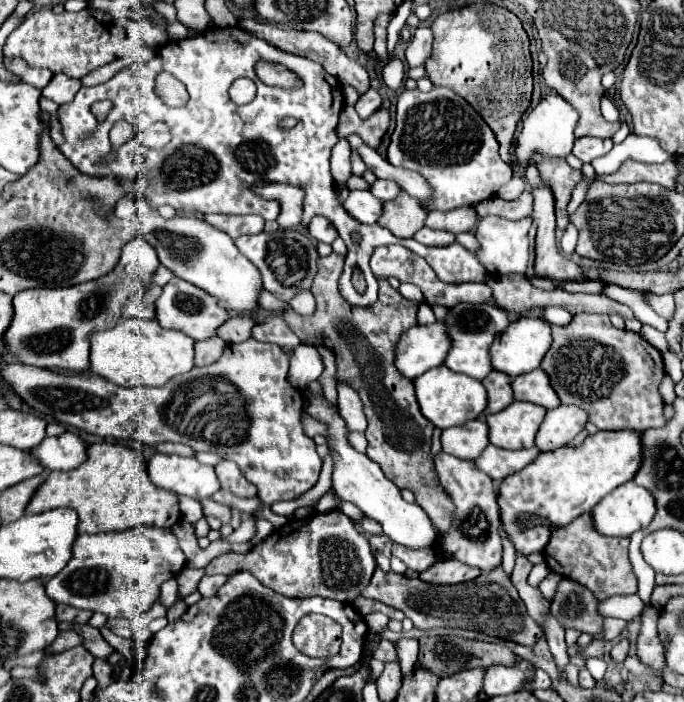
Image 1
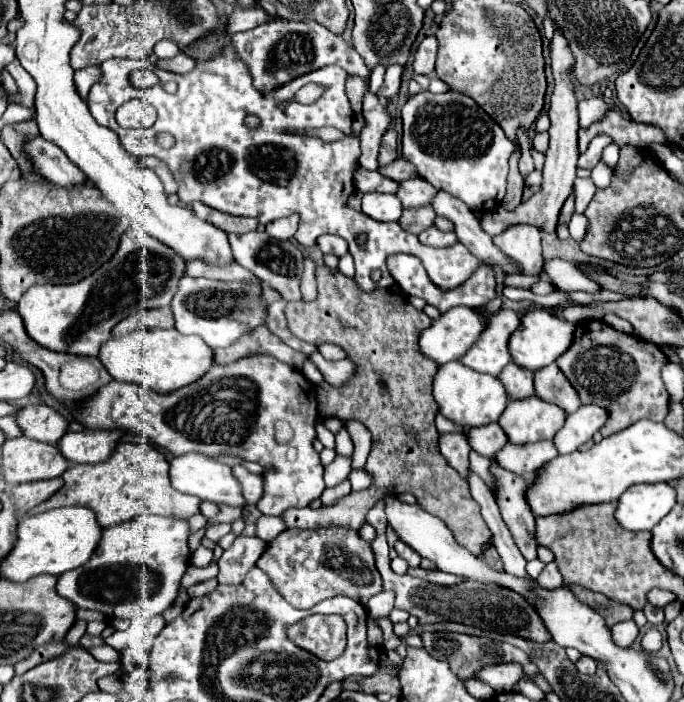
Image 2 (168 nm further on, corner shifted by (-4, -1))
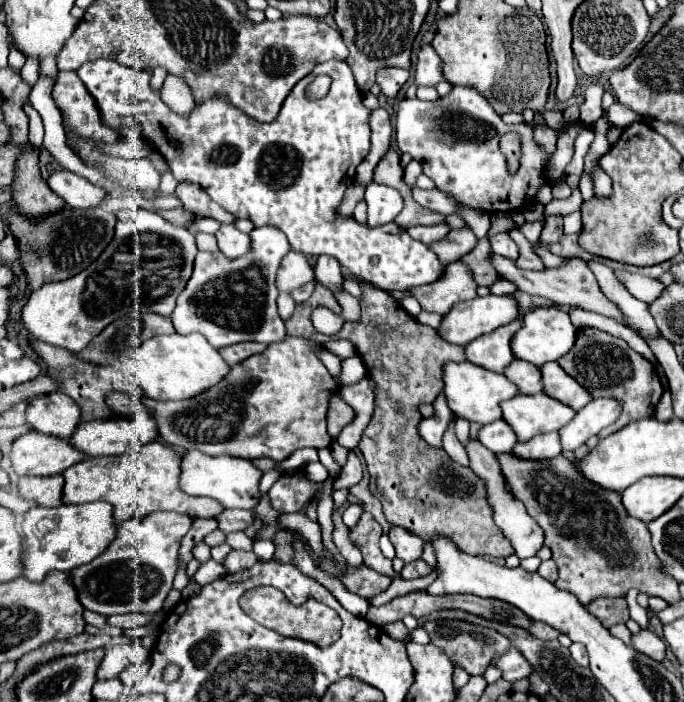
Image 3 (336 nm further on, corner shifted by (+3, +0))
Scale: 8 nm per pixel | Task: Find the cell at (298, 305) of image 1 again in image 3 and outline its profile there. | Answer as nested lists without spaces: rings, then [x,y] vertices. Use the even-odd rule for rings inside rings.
[[[289,251],[279,267],[277,273],[277,287],[279,291],[293,291],[309,281],[313,281],[313,269],[309,269],[309,263],[305,259],[305,255]]]

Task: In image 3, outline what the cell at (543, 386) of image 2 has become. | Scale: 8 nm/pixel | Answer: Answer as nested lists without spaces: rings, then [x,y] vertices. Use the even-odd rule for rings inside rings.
[[[545,363],[541,367],[541,373],[543,373],[543,391],[547,395],[551,395],[553,399],[557,399],[557,401],[561,401],[561,403],[565,403],[577,411],[593,399],[587,393],[587,389],[583,389],[557,363]]]

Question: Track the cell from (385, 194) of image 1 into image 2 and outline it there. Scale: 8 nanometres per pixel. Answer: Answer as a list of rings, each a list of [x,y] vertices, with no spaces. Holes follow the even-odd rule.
[[[416,176],[412,180],[400,182],[396,196],[404,208],[418,208],[430,204],[430,198],[434,196],[434,186],[430,186],[426,180]]]

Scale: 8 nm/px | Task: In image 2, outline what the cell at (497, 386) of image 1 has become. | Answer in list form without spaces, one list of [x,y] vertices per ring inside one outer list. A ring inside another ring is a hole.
[[[510,362],[498,378],[504,384],[508,398],[512,398],[512,400],[528,398],[534,394],[534,372],[520,368],[514,362]]]

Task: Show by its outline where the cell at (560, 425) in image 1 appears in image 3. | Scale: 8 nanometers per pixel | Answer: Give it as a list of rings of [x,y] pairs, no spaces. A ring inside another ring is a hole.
[[[607,397],[607,399],[593,399],[587,403],[581,411],[577,411],[575,419],[559,429],[561,445],[565,451],[575,451],[581,447],[589,437],[597,435],[601,429],[609,427],[619,419],[621,405],[619,401]]]

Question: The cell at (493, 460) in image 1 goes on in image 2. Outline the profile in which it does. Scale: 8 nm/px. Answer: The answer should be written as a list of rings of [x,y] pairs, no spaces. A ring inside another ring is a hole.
[[[542,440],[542,442],[534,442],[534,444],[522,444],[522,446],[506,444],[494,456],[494,460],[504,470],[510,470],[510,472],[514,472],[518,476],[526,476],[528,478],[542,464],[546,464],[548,460],[552,460],[556,456],[558,456],[558,450],[554,448],[552,440]]]

